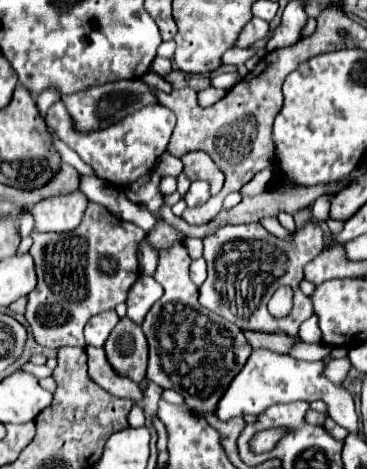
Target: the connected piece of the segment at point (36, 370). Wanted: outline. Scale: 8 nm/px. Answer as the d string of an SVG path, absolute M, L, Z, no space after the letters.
M25 363L21 369L23 369L23 371L27 371L27 373L31 373L31 375L33 375L33 377L37 377L37 379L51 376L53 372L45 365L33 365L33 363Z

